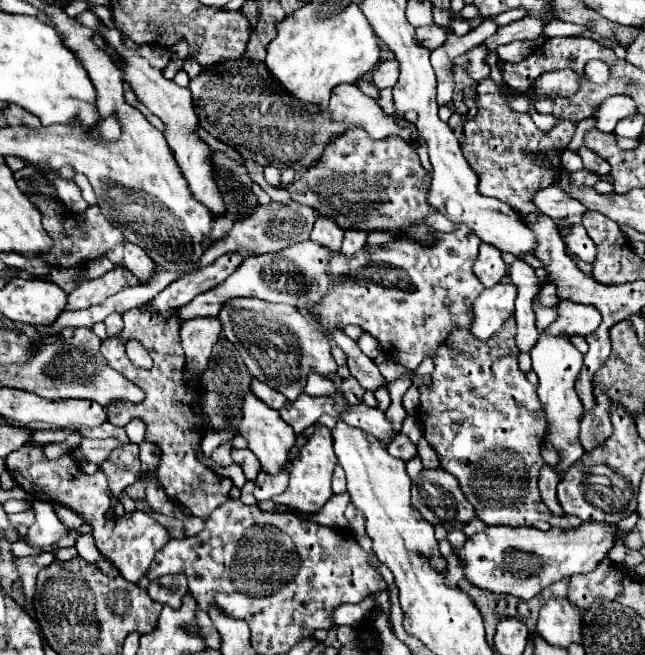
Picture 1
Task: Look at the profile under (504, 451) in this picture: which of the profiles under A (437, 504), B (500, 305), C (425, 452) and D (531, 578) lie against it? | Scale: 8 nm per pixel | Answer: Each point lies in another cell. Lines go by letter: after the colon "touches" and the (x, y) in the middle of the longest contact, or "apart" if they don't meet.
A: touches (460, 488)
B: touches (491, 336)
C: touches (433, 449)
D: touches (509, 526)

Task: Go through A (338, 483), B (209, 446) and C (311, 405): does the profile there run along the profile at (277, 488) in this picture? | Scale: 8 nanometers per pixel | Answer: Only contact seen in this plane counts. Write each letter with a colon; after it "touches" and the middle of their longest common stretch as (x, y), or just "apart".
A: apart
B: apart
C: apart

